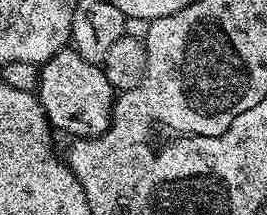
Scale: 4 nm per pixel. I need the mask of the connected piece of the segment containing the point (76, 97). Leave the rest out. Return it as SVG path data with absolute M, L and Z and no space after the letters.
M76 50L61 51L41 64L36 94L55 132L63 131L74 139L95 139L110 128L116 98L114 87L99 64L84 61Z

